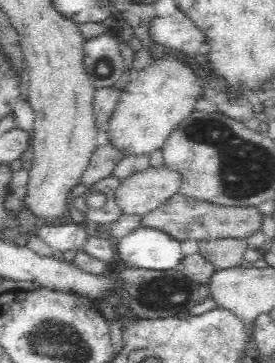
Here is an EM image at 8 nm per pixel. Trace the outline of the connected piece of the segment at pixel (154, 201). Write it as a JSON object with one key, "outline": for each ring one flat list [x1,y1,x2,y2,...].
{"outline":[[149,166,122,178,116,190,116,203,124,214,145,216,164,205,183,185,183,172,167,166]]}

